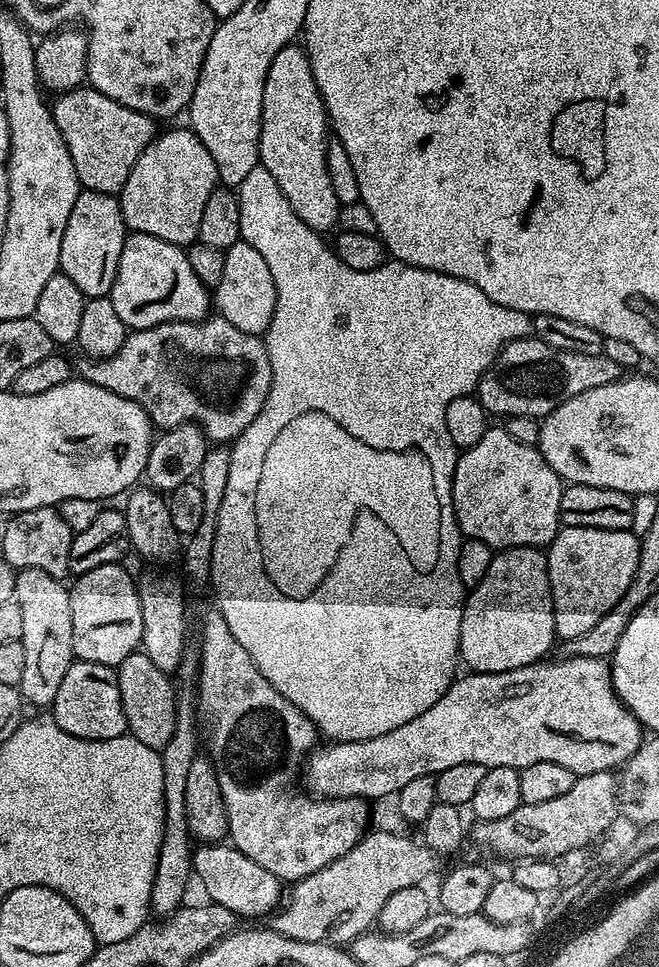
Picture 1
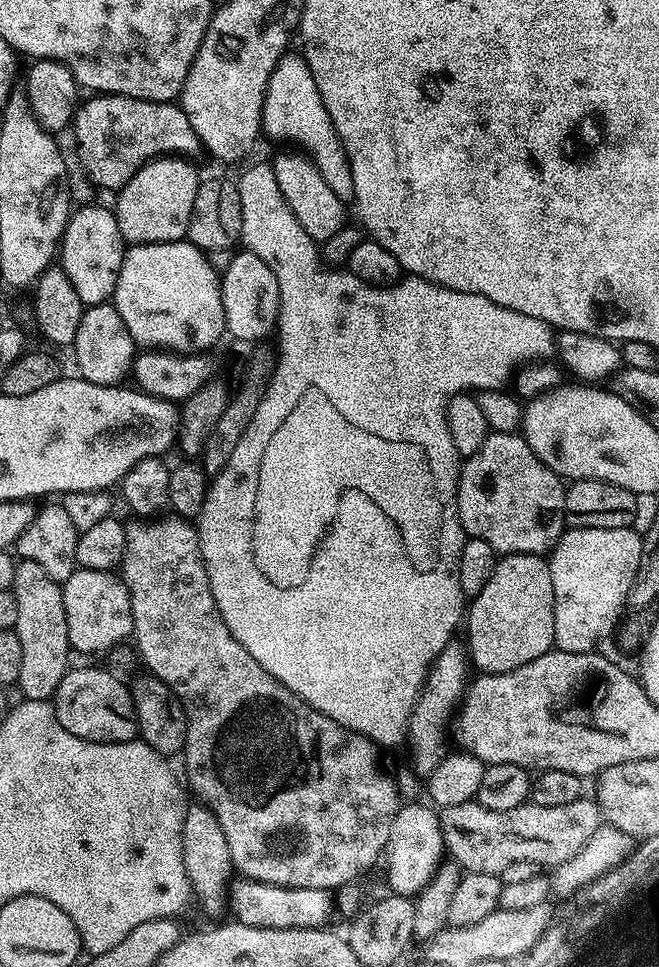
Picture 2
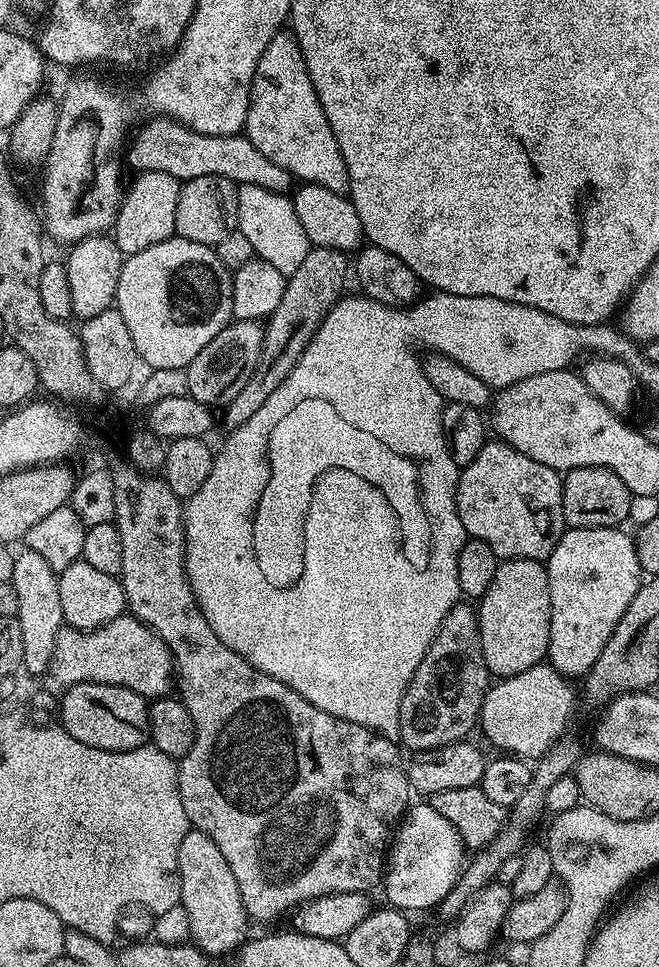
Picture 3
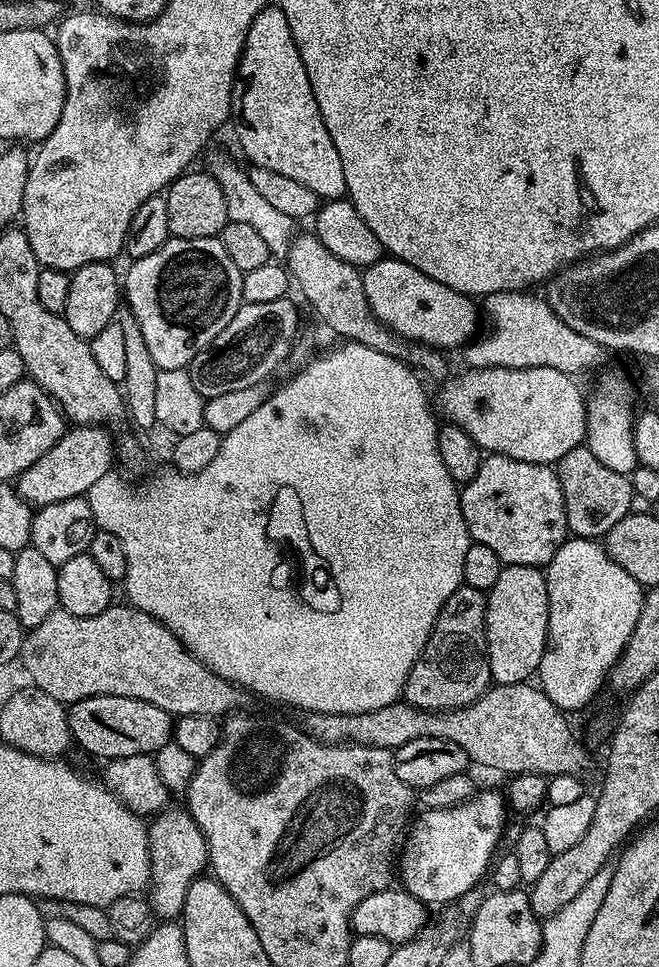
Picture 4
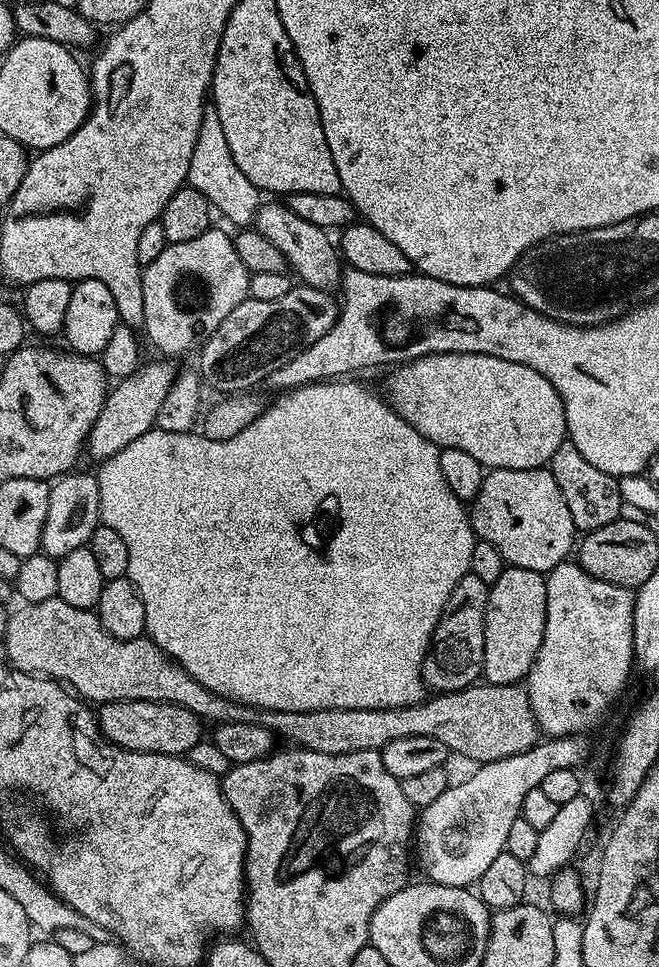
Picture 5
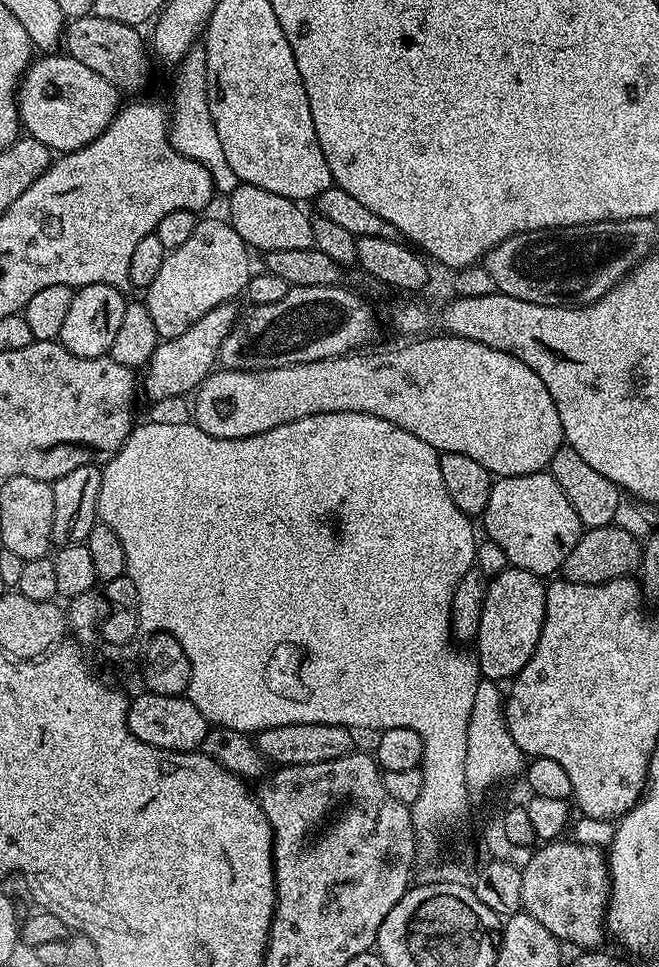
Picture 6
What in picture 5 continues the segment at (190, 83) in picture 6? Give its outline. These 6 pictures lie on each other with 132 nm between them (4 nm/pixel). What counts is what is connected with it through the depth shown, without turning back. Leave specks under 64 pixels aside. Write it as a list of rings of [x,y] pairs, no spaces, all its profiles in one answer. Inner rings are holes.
[[[205,107],[202,126],[198,130],[198,138],[194,142],[194,150],[190,154],[190,170],[186,181],[187,187],[198,190],[207,198],[217,213],[220,212],[236,226],[248,226],[256,219],[262,203],[260,189],[238,170],[238,162],[234,162],[234,154],[230,154],[230,146],[226,142],[226,134],[222,131],[222,122],[218,122],[215,108]]]

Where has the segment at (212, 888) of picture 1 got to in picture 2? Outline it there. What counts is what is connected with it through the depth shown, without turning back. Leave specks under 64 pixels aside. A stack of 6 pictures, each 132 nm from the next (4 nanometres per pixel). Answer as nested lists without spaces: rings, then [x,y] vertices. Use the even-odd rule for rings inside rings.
[[[236,878],[230,884],[230,912],[232,908],[235,923],[266,930],[324,928],[332,916],[332,896],[330,888],[283,888]]]

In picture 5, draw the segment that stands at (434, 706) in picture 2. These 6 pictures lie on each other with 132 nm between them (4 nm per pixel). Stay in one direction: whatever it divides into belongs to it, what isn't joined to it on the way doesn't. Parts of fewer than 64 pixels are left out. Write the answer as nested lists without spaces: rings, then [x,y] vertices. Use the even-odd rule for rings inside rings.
[[[473,572],[466,573],[458,582],[458,586],[454,586],[442,610],[442,618],[434,630],[420,671],[420,677],[433,693],[460,692],[463,688],[471,688],[483,677],[489,587],[490,585],[482,582],[482,578],[478,578],[478,574]]]

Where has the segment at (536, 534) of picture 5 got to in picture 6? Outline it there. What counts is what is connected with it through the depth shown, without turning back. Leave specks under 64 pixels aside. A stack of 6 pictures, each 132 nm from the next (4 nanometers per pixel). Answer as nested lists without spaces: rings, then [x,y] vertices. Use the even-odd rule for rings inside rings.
[[[547,470],[521,476],[499,477],[490,490],[490,502],[486,502],[482,523],[483,535],[502,546],[511,567],[532,572],[541,578],[551,577],[563,569],[566,557],[570,550],[574,550],[582,535],[582,525],[578,514],[574,514],[574,506],[570,506],[570,498],[566,498],[562,486],[554,482],[552,473]]]

